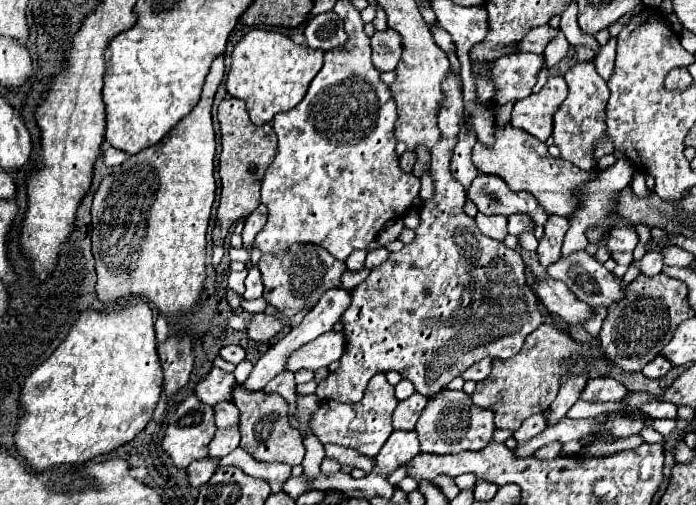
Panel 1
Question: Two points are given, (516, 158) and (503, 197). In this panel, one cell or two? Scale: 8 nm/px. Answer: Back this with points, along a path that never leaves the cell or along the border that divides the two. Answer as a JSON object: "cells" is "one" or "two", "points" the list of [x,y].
{"cells":"two","points":[[480,173],[498,176],[501,180],[504,180],[504,183],[511,190],[530,192],[545,209],[545,212],[550,215]]}

